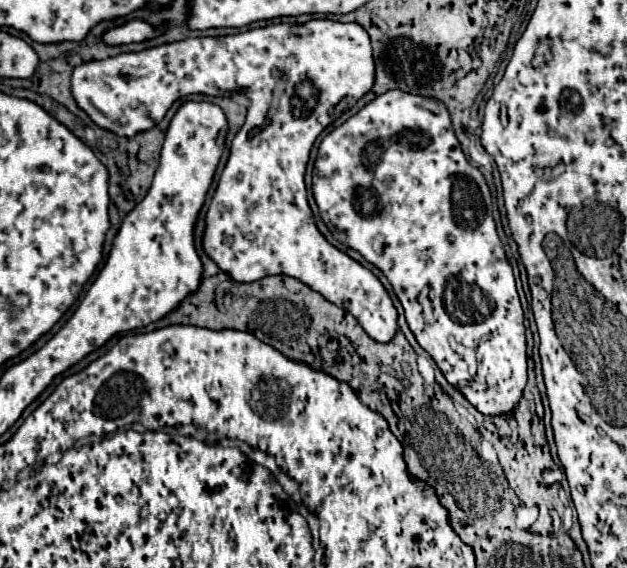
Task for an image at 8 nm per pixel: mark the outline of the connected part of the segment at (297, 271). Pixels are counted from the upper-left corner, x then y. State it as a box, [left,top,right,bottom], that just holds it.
[72,19,398,343]

